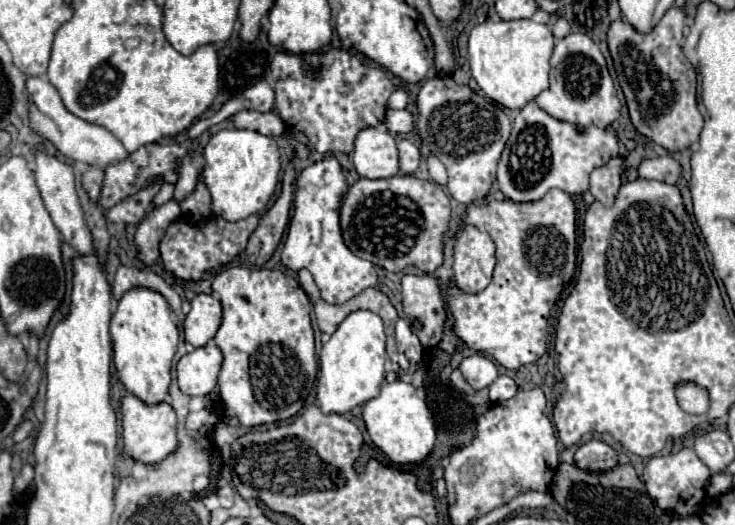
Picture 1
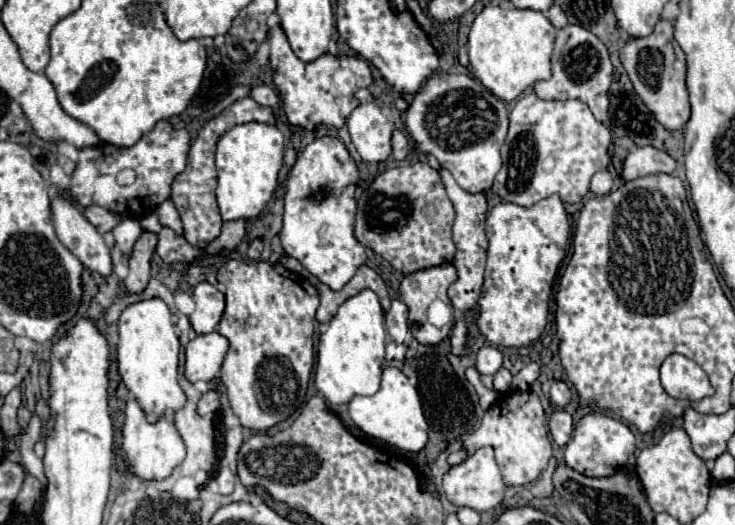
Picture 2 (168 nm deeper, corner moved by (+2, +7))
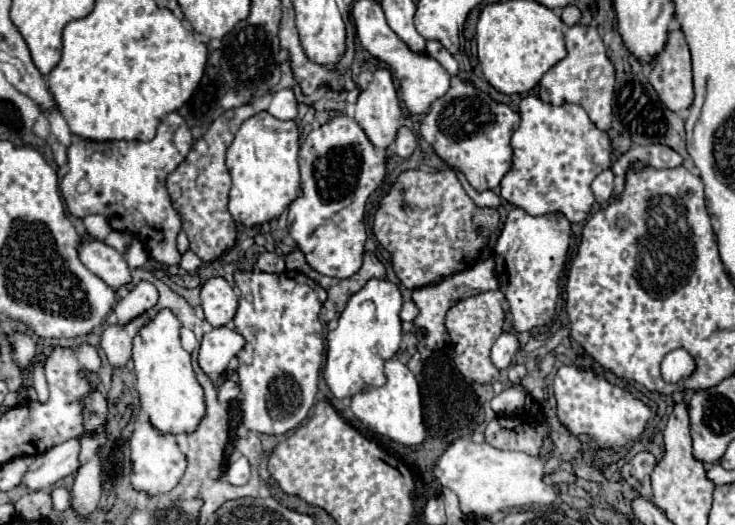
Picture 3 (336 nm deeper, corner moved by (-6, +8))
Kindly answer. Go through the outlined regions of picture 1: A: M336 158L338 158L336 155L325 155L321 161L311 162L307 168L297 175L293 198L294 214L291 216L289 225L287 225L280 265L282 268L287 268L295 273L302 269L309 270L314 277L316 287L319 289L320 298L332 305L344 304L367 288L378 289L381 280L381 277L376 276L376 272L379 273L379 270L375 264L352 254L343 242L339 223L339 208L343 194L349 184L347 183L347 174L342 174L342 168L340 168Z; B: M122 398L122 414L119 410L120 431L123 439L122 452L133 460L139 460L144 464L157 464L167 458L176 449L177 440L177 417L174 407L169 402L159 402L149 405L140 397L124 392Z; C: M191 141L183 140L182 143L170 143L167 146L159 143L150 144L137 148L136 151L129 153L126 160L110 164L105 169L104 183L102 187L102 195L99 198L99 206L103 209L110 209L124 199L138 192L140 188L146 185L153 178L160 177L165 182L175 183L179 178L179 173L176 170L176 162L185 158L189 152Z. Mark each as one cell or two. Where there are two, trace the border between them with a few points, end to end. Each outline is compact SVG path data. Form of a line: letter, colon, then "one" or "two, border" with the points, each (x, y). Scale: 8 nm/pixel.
A: one
B: one
C: one

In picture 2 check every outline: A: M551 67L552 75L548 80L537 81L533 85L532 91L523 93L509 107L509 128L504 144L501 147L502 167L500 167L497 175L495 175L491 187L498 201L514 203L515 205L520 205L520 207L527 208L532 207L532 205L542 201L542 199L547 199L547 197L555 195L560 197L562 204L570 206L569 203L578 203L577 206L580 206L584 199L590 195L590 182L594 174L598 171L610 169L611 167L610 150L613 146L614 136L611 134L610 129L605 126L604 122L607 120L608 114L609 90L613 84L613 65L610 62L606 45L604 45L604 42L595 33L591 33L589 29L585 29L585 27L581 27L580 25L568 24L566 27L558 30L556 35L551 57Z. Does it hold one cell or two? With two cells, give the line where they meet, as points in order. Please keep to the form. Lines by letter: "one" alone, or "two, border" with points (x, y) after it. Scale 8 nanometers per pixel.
A: two, border (532, 92), (544, 99), (577, 98), (603, 123)

